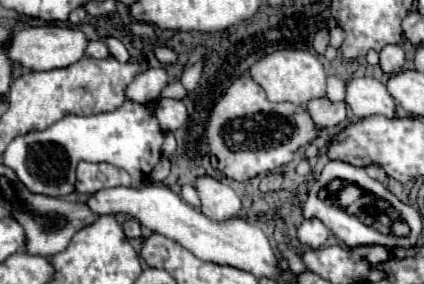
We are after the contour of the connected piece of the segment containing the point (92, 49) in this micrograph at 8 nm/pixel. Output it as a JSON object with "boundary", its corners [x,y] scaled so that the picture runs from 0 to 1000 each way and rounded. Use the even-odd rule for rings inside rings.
{"boundary":[[[210,144],[200,187],[205,187],[210,201],[233,201],[233,208],[248,208],[248,201],[262,194],[257,173],[252,173],[252,158],[248,158],[243,144]]]}

